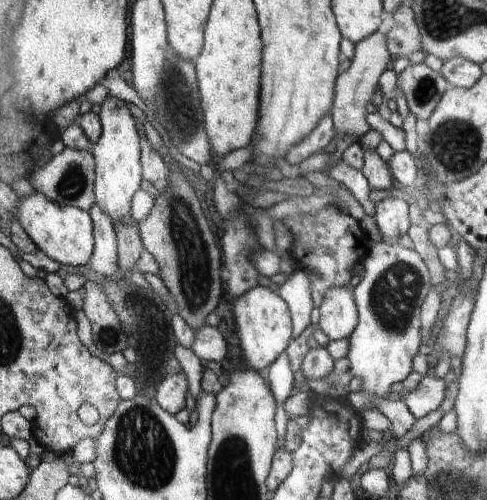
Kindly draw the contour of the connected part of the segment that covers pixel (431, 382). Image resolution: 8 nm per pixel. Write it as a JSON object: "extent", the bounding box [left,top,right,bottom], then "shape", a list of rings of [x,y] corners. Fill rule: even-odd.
{"extent":[403,376,448,419],"shape":[[[423,376],[415,390],[407,392],[403,399],[415,419],[435,411],[446,397],[448,384],[435,376]]]}

